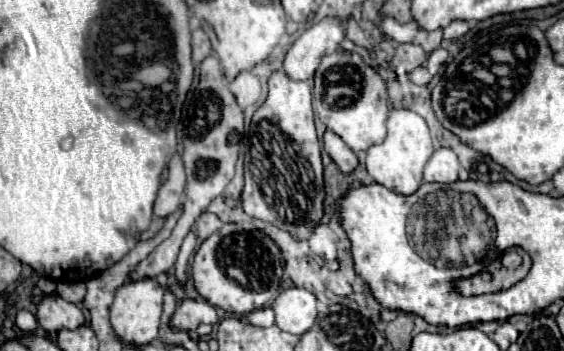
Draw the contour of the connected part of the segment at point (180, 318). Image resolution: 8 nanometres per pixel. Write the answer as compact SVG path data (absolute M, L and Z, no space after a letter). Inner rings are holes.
M183 299L181 305L177 305L175 313L171 315L169 325L173 329L181 329L181 331L191 331L195 329L199 323L209 323L215 325L219 321L217 317L217 309L207 303L207 301L195 301L195 299Z

